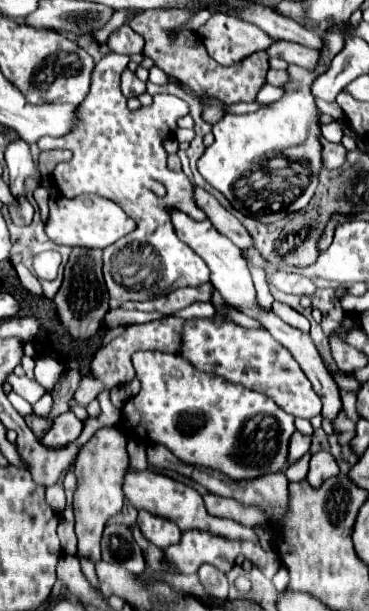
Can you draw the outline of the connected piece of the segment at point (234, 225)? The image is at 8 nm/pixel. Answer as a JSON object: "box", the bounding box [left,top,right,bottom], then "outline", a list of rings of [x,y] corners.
{"box":[194,187,252,249],"outline":[[[194,187],[194,201],[220,233],[224,233],[240,249],[248,249],[248,243],[252,243],[252,237],[242,227],[242,223],[216,201],[214,195],[206,193],[202,187]]]}

